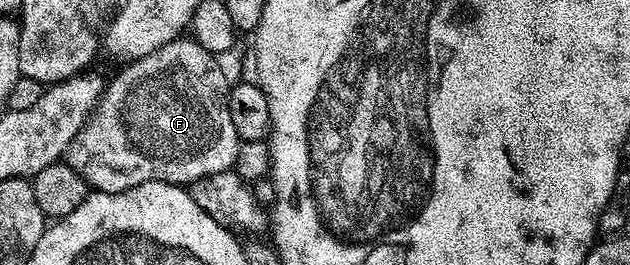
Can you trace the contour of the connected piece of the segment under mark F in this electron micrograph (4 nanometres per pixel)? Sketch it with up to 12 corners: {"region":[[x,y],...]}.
{"region":[[180,36],[128,61],[65,161],[88,187],[234,167],[227,74]]}

